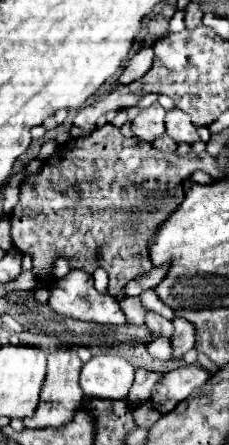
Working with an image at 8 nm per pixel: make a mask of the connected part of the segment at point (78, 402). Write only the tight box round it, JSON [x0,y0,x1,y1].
[24,350,84,428]

